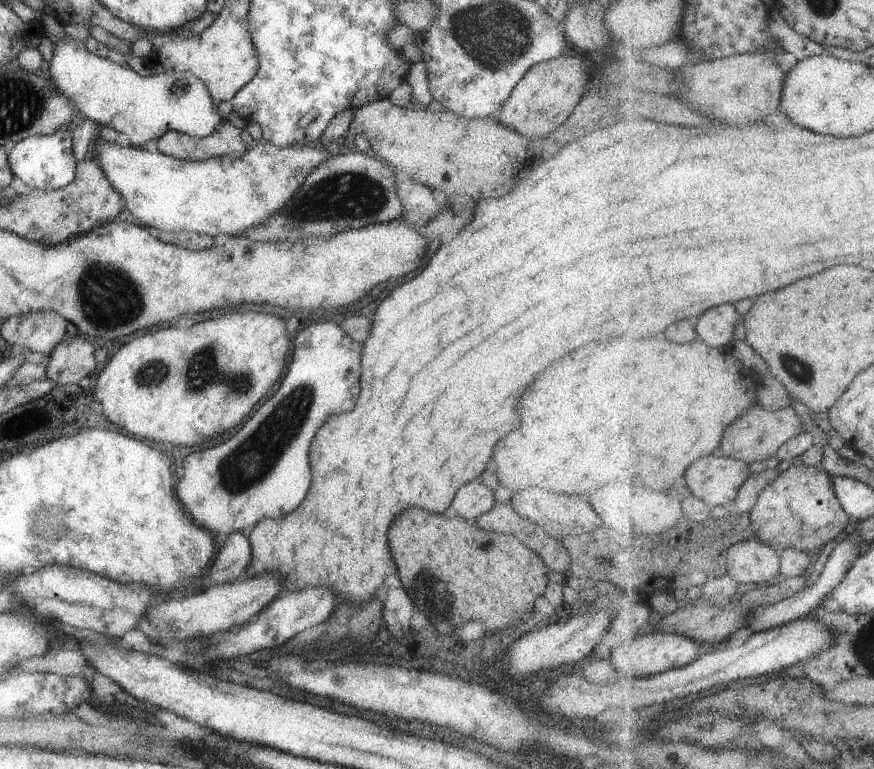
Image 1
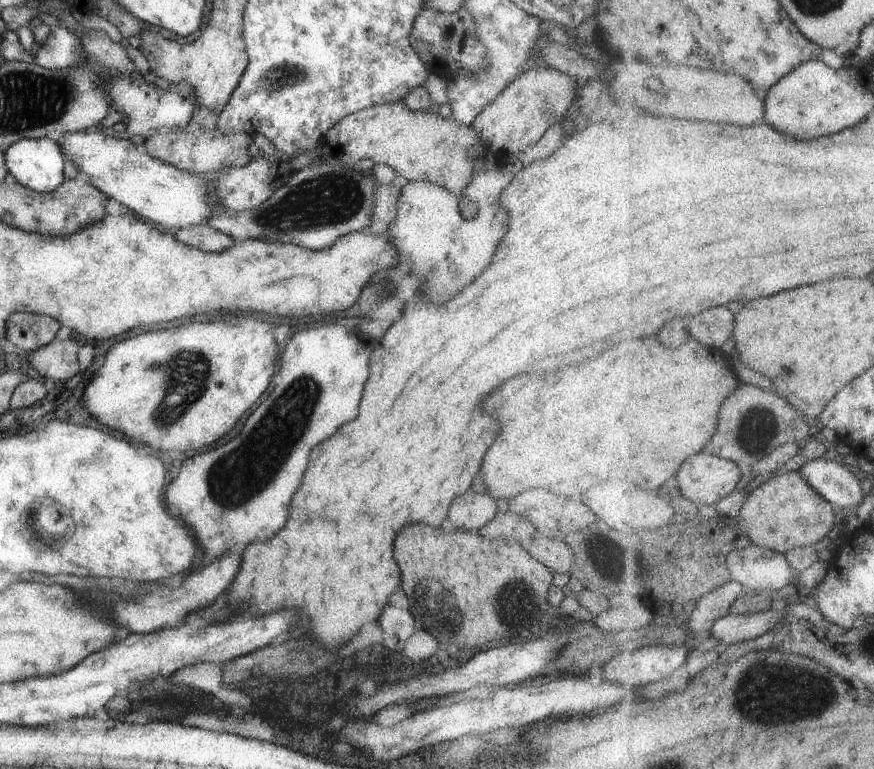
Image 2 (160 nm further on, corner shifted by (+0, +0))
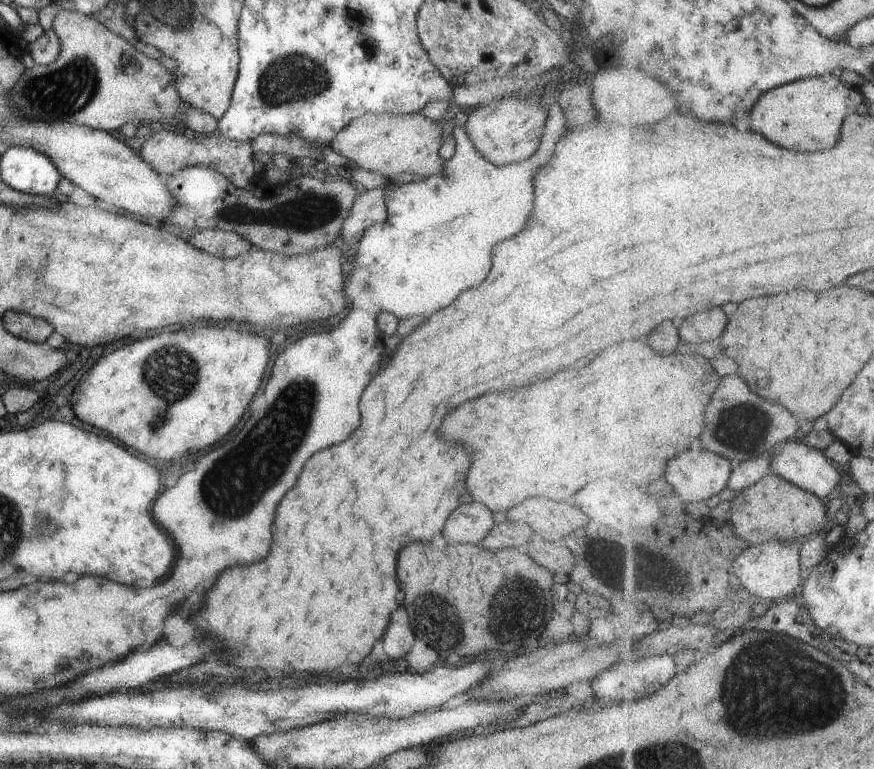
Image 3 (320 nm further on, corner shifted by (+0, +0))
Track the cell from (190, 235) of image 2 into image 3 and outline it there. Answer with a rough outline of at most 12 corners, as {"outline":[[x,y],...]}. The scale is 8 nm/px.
{"outline":[[196,230],[188,242],[221,258],[233,258],[252,246],[239,234]]}

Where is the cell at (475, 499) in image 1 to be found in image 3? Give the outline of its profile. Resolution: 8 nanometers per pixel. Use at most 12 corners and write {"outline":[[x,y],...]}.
{"outline":[[458,504],[443,525],[447,545],[477,546],[494,525],[483,504]]}

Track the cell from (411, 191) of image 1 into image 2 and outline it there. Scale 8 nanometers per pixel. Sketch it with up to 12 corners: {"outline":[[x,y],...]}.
{"outline":[[395,179],[374,188],[370,223],[363,229],[386,234],[396,215],[403,181]]}

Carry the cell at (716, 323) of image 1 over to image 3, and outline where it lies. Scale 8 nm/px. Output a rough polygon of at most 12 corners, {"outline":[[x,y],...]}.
{"outline":[[723,308],[687,318],[681,341],[717,343],[729,321]]}

